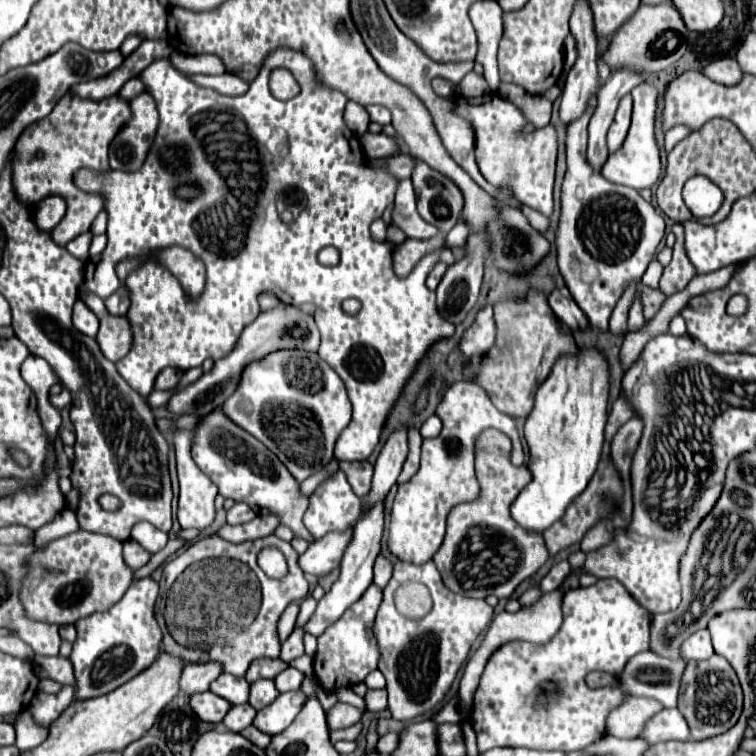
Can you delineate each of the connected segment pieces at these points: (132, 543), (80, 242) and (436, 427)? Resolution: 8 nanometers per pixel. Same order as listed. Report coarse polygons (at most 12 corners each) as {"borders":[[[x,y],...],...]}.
{"borders":[[[135,539],[123,543],[129,567],[139,569],[151,559]],[[91,233],[69,241],[65,249],[77,257],[87,259]],[[437,415],[423,423],[423,437],[437,437],[441,419]]]}

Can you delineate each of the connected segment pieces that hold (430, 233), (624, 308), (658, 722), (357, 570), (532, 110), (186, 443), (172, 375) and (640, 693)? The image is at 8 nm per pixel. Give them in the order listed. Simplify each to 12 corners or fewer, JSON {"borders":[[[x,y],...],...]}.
{"borders":[[[399,179],[393,207],[393,225],[407,237],[431,239],[435,225],[415,209],[411,179]],[[637,285],[623,293],[613,309],[609,331],[627,335],[627,311],[633,301]],[[663,709],[649,721],[649,743],[687,741],[689,725],[679,709]],[[383,505],[357,521],[341,575],[303,627],[319,637],[373,581]],[[501,83],[503,99],[535,127],[549,125],[551,103],[521,87]],[[195,431],[173,433],[181,529],[215,521],[217,485],[191,459]],[[163,369],[155,389],[175,389],[183,371]],[[653,651],[629,659],[621,683],[677,707],[685,665]]]}

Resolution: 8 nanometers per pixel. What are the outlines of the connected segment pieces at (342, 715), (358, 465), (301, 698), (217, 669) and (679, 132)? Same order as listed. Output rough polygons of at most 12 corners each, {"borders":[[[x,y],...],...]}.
{"borders":[[[337,703],[327,717],[329,731],[349,727],[363,713]],[[339,461],[355,495],[369,491],[373,465],[369,461]],[[303,691],[281,693],[253,725],[279,735],[303,709]],[[217,663],[185,667],[179,693],[193,695],[209,689],[221,675]],[[671,127],[665,133],[665,151],[691,133],[689,127]]]}

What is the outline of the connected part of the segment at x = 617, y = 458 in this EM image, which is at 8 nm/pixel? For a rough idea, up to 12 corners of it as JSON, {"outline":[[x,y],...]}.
{"outline":[[633,415],[613,437],[611,455],[629,477],[643,419]]}

